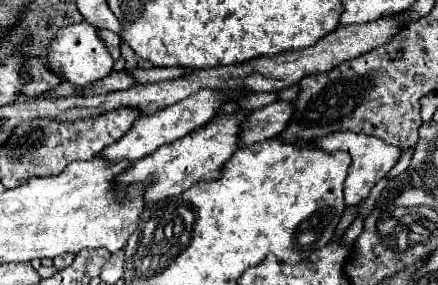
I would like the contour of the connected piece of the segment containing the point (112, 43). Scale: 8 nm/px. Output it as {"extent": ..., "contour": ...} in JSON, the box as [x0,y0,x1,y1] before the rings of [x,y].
{"extent":[97,28,121,60],"contour":[[[97,28],[97,34],[99,34],[99,38],[105,42],[109,54],[117,60],[117,58],[119,58],[119,44],[121,44],[121,38],[119,38],[115,32],[111,32],[111,30],[101,30],[101,28]]]}

